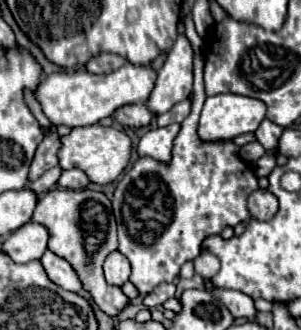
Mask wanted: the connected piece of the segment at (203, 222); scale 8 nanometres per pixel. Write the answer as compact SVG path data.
M192 17L182 19L184 35L194 49L194 99L192 111L182 121L182 129L174 139L172 161L168 165L150 157L138 159L128 173L118 181L112 207L118 223L118 251L128 257L132 265L130 283L144 297L156 285L172 281L188 259L200 255L200 245L206 235L222 233L226 225L238 225L250 219L246 201L258 189L258 177L252 167L238 157L238 147L232 141L202 141L196 127L206 99L202 69L202 39L198 37Z

